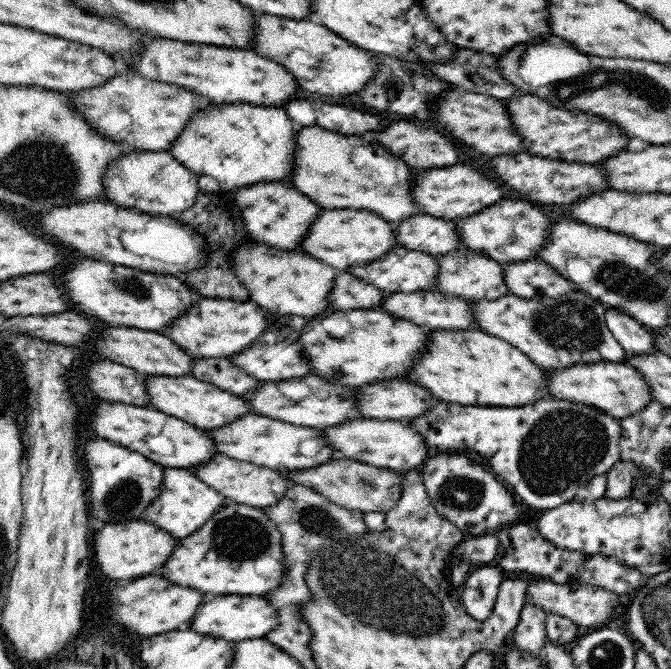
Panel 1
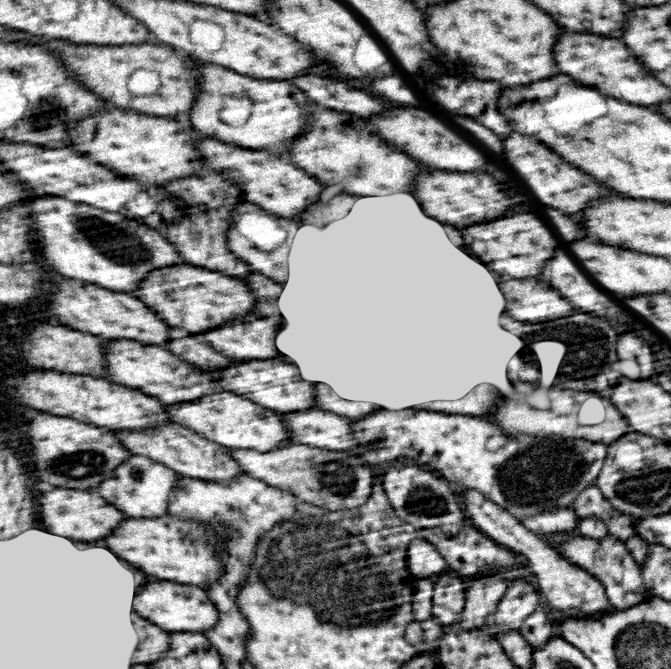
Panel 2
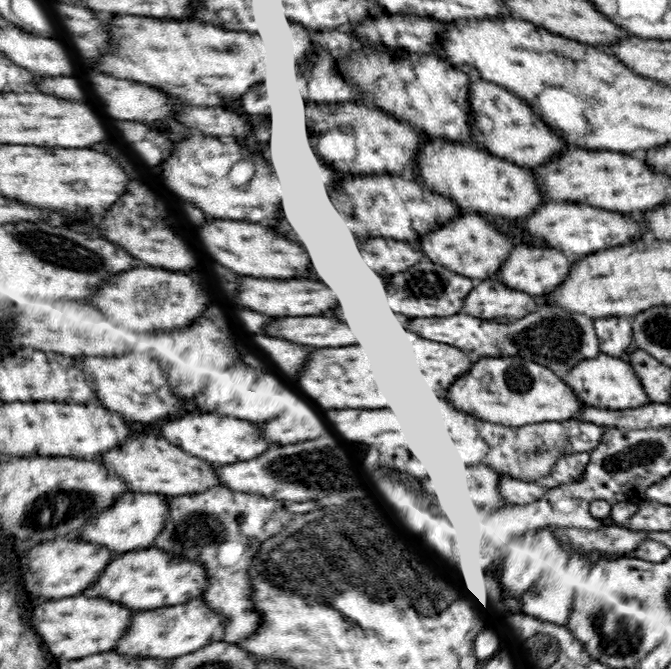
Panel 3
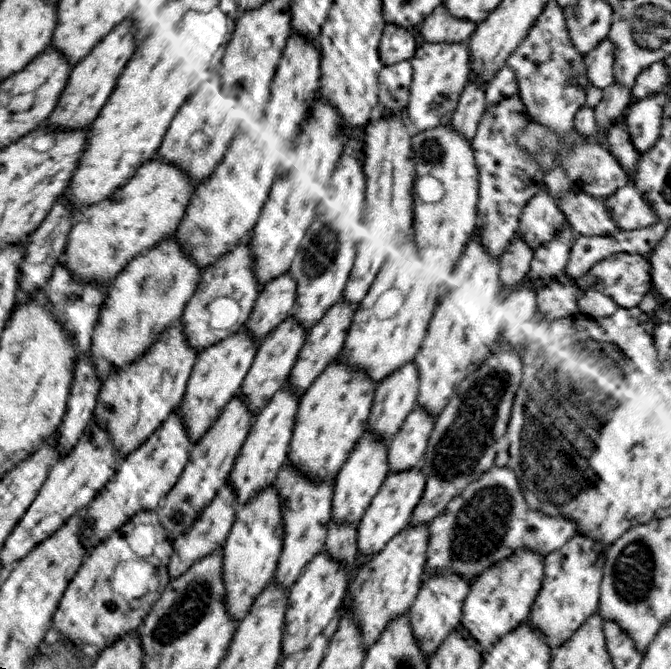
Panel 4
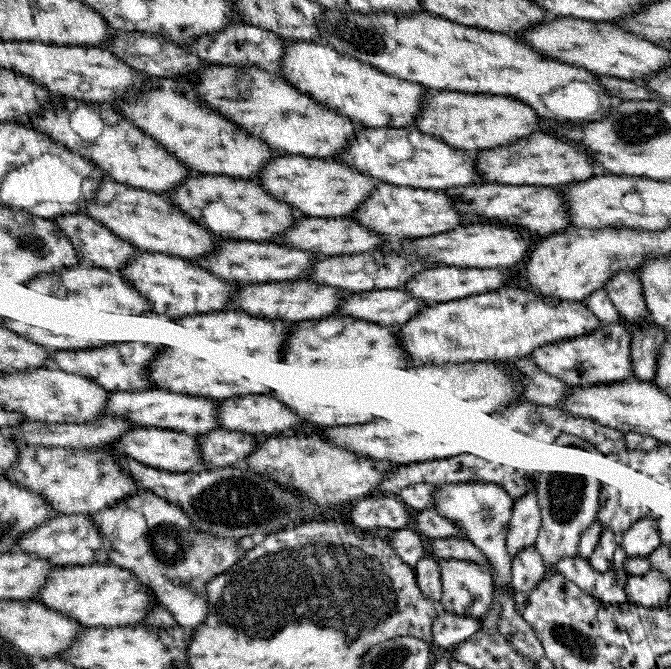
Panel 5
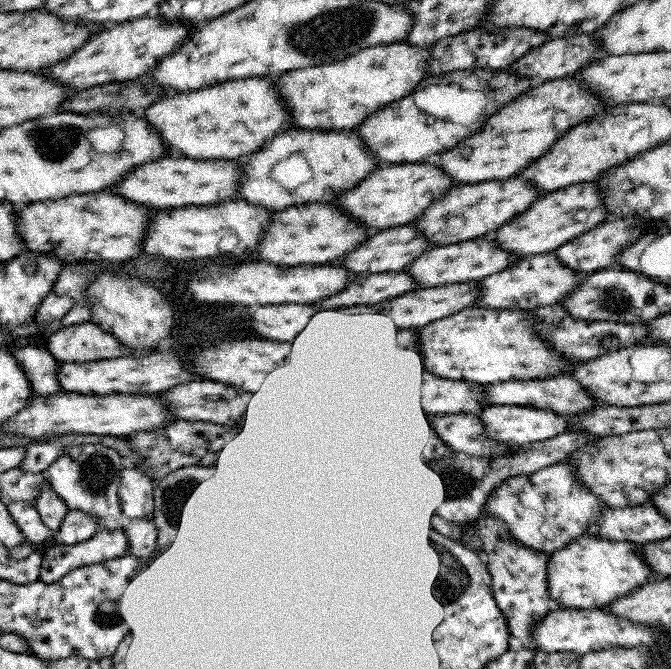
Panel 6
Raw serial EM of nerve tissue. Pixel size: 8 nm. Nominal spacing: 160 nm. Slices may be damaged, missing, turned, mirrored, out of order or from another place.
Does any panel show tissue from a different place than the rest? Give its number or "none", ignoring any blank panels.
none

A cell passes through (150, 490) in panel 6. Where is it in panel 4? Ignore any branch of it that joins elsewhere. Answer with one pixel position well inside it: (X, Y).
(585, 215)

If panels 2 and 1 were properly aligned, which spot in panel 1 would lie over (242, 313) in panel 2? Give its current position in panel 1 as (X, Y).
(232, 337)

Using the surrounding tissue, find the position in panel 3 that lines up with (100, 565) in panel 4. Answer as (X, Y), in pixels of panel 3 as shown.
(31, 162)

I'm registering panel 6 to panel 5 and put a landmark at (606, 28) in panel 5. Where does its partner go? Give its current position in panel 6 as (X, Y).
(64, 43)

